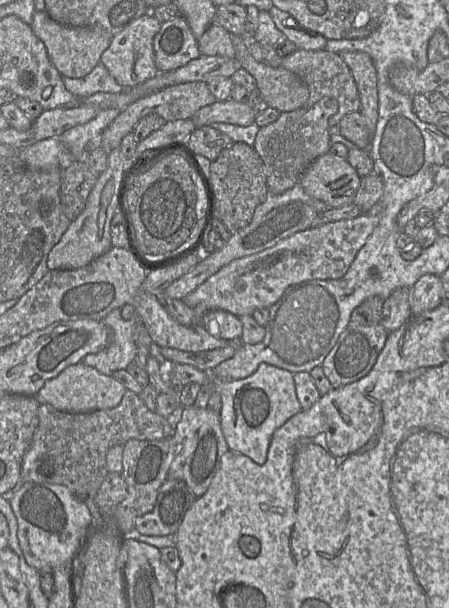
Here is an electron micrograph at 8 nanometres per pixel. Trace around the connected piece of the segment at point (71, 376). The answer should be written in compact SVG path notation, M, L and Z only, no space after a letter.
M78 363L65 368L57 377L47 380L35 396L40 404L49 404L68 413L89 413L118 406L127 389L112 376L100 373L93 367Z

